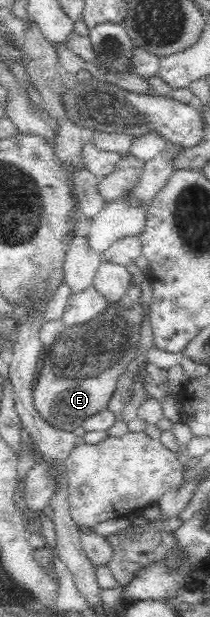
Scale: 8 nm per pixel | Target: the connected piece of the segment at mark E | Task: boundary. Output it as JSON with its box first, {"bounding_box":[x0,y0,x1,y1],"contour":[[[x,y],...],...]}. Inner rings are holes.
{"bounding_box":[32,305,148,432],"contour":[[[137,305],[135,309],[113,309],[108,306],[99,317],[87,323],[66,326],[56,341],[45,348],[32,389],[33,406],[43,420],[63,431],[73,432],[81,426],[85,431],[108,431],[116,419],[106,405],[118,378],[129,368],[129,361],[137,357],[142,312],[147,314],[148,308]]]}

